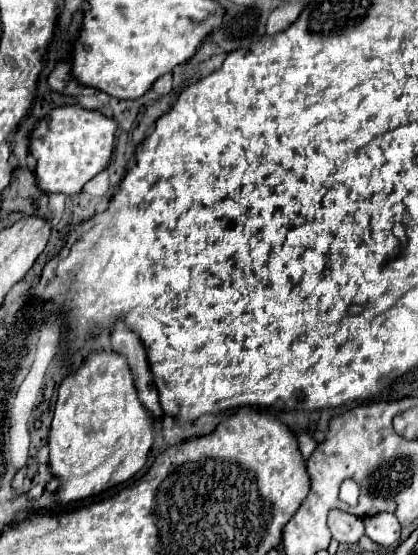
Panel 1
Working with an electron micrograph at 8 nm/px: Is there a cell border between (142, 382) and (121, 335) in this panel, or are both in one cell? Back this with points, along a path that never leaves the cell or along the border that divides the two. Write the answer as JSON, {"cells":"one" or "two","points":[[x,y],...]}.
{"cells":"one","points":[[133,357]]}

